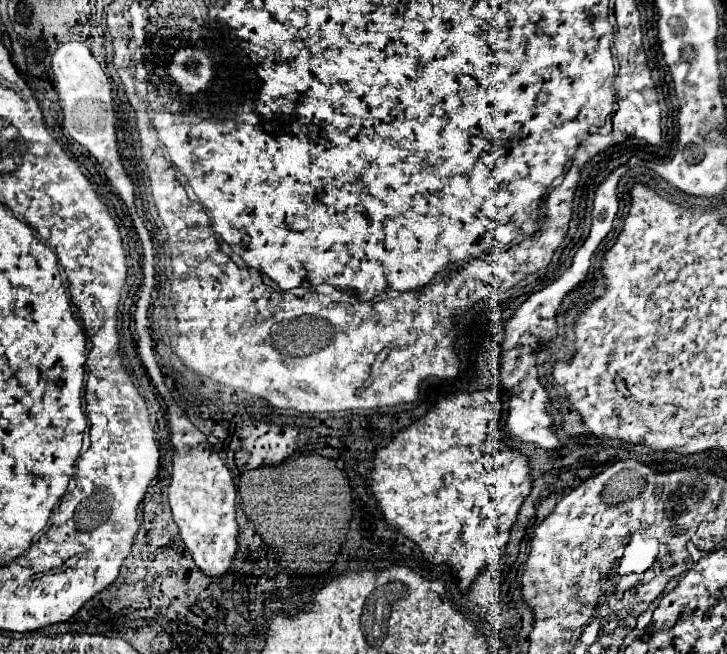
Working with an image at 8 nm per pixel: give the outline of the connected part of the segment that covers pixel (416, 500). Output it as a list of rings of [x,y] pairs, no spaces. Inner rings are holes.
[[[497,387],[497,392],[494,389],[496,388],[439,398],[431,412],[395,434],[395,438],[387,446],[375,452],[375,464],[371,472],[371,490],[387,524],[399,528],[403,536],[417,542],[431,564],[445,562],[457,568],[463,592],[473,584],[477,574],[487,564],[491,566],[505,552],[509,530],[517,518],[519,506],[531,492],[527,456],[511,452],[505,442],[495,435],[495,432],[502,430],[499,422],[500,388]],[[459,544],[467,544],[467,562],[461,554],[463,550]]]

